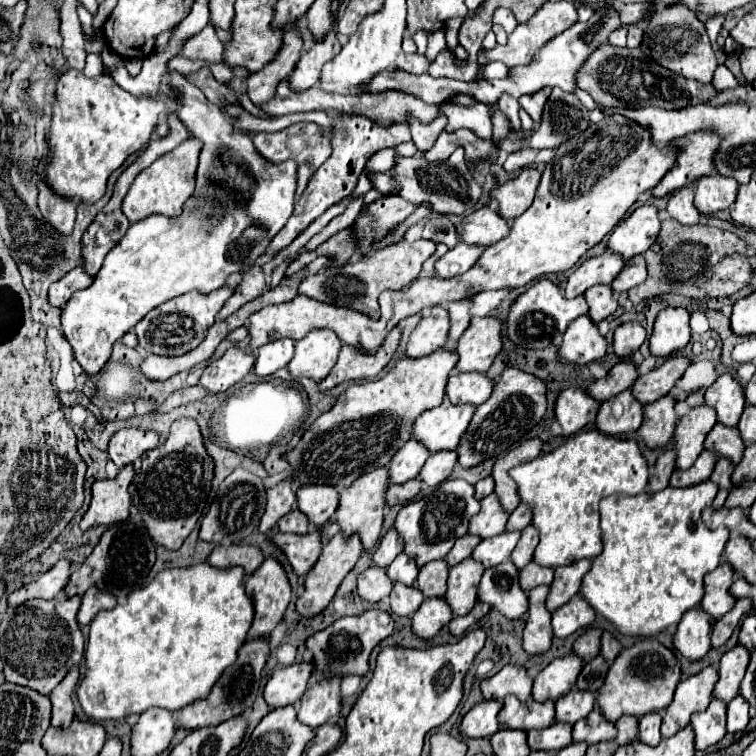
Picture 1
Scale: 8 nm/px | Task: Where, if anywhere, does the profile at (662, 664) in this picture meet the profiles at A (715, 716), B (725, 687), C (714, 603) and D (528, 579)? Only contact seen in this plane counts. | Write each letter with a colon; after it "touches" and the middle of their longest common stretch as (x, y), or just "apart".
A: apart
B: apart
C: apart
D: apart

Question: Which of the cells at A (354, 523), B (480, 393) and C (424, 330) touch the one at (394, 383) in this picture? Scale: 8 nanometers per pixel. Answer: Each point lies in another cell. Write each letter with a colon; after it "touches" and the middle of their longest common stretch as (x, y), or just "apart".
A: touches (364, 474)
B: touches (447, 381)
C: touches (423, 356)

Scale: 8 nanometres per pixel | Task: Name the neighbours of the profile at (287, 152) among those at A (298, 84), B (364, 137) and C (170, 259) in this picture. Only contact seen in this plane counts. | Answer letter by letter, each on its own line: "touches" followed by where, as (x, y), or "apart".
A: apart
B: touches (317, 167)
C: touches (277, 163)

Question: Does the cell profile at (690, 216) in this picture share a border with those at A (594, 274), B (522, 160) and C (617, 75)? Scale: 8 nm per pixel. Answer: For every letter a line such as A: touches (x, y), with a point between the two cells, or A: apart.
A: apart
B: apart
C: apart

